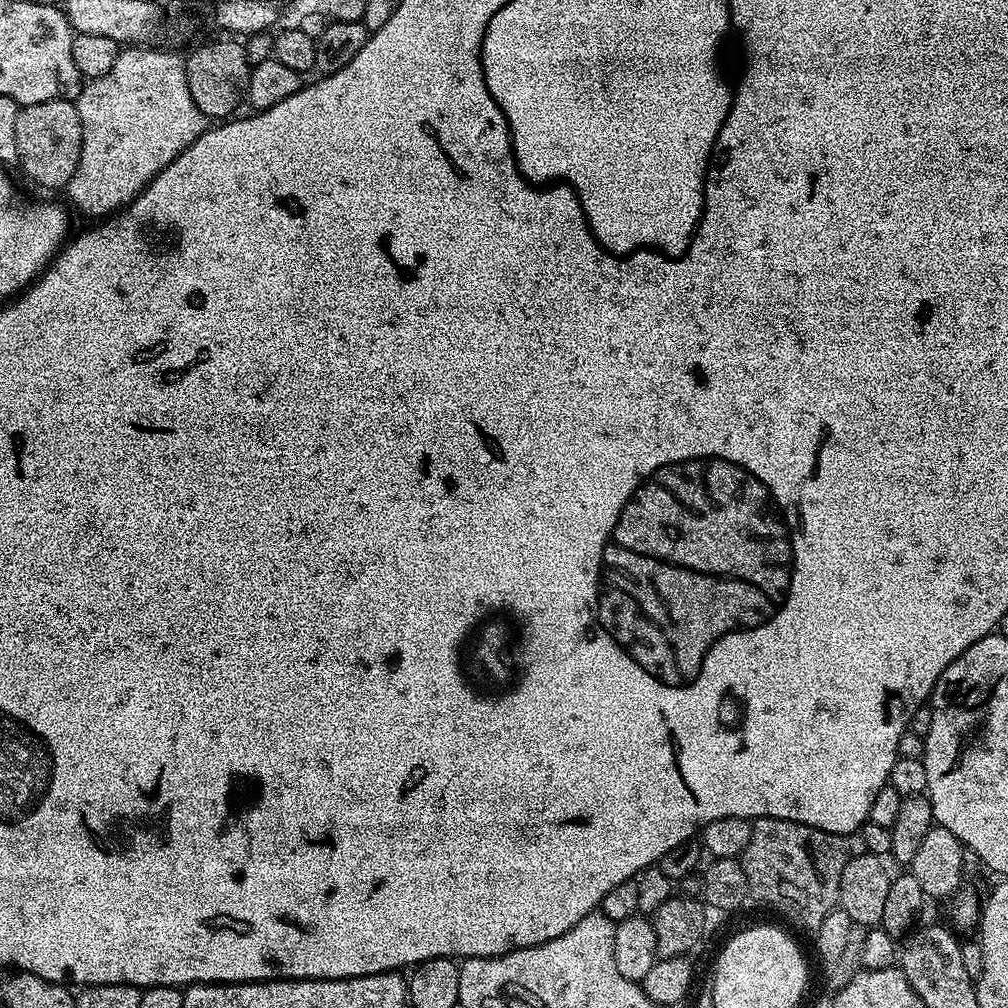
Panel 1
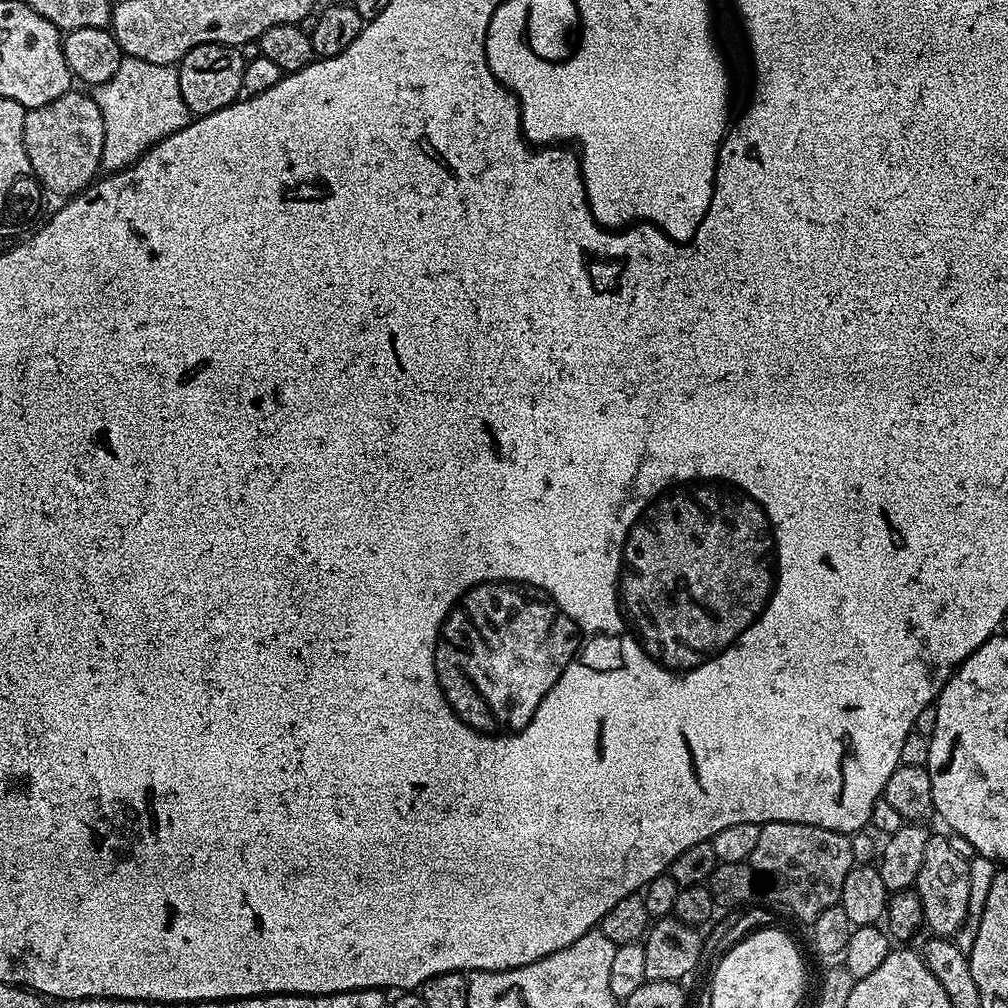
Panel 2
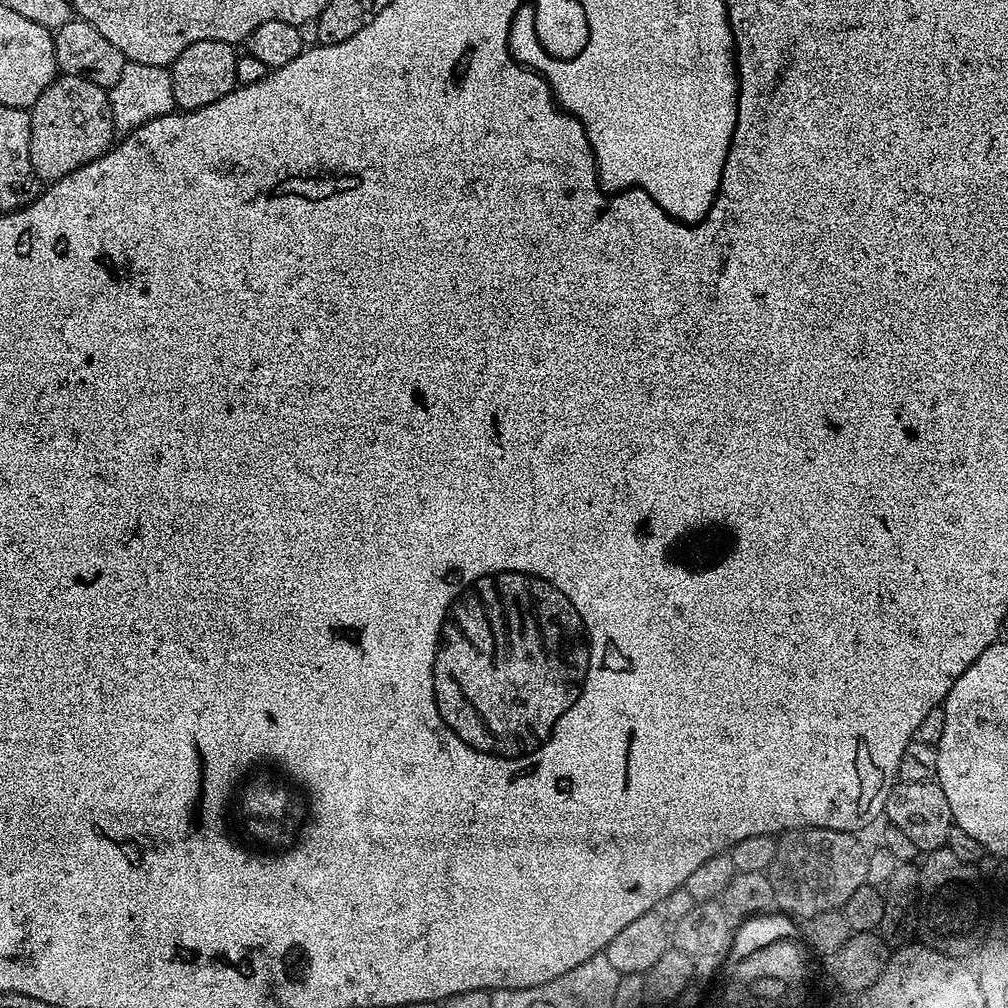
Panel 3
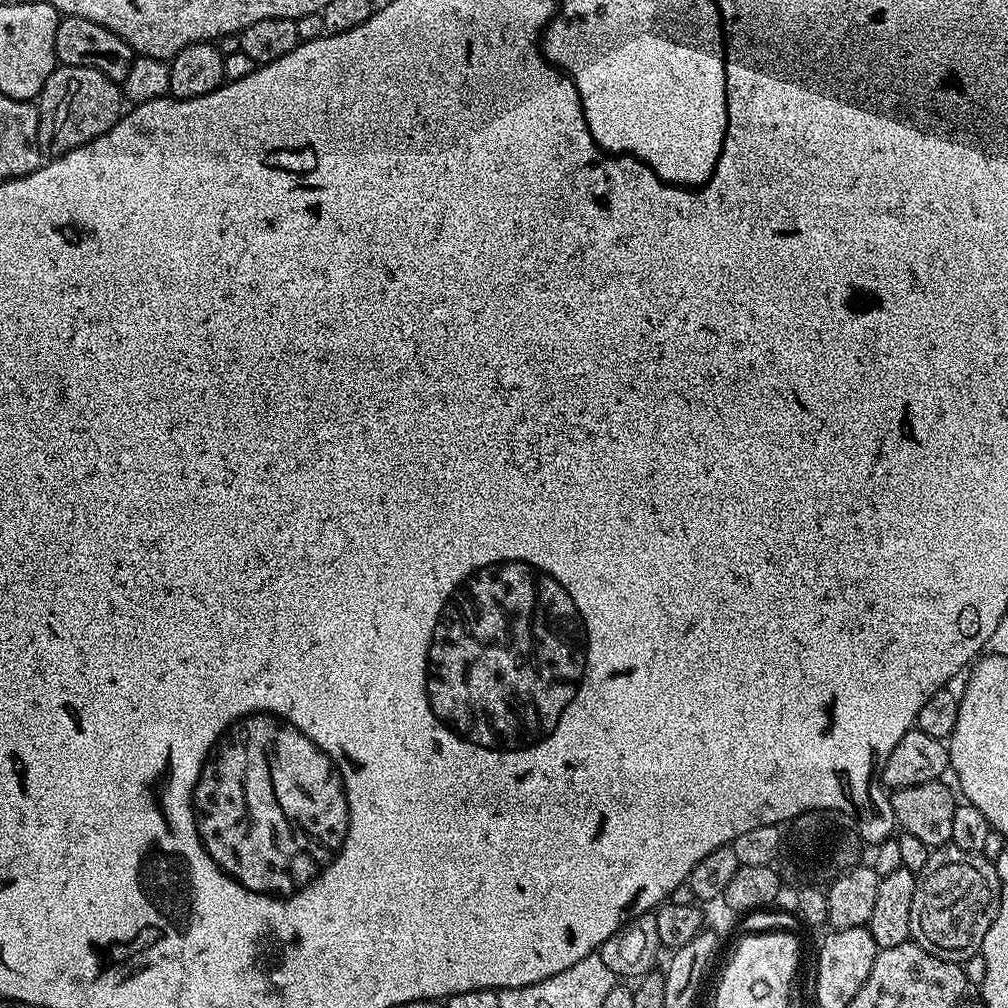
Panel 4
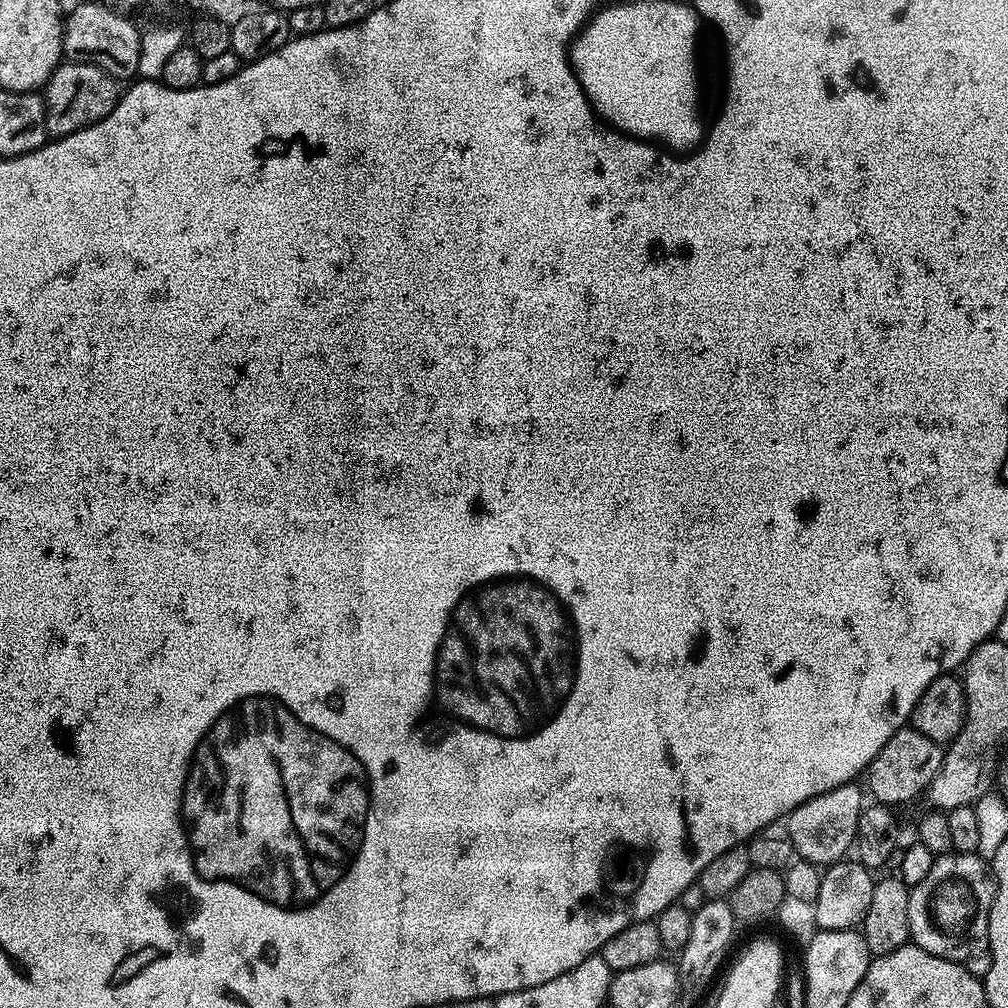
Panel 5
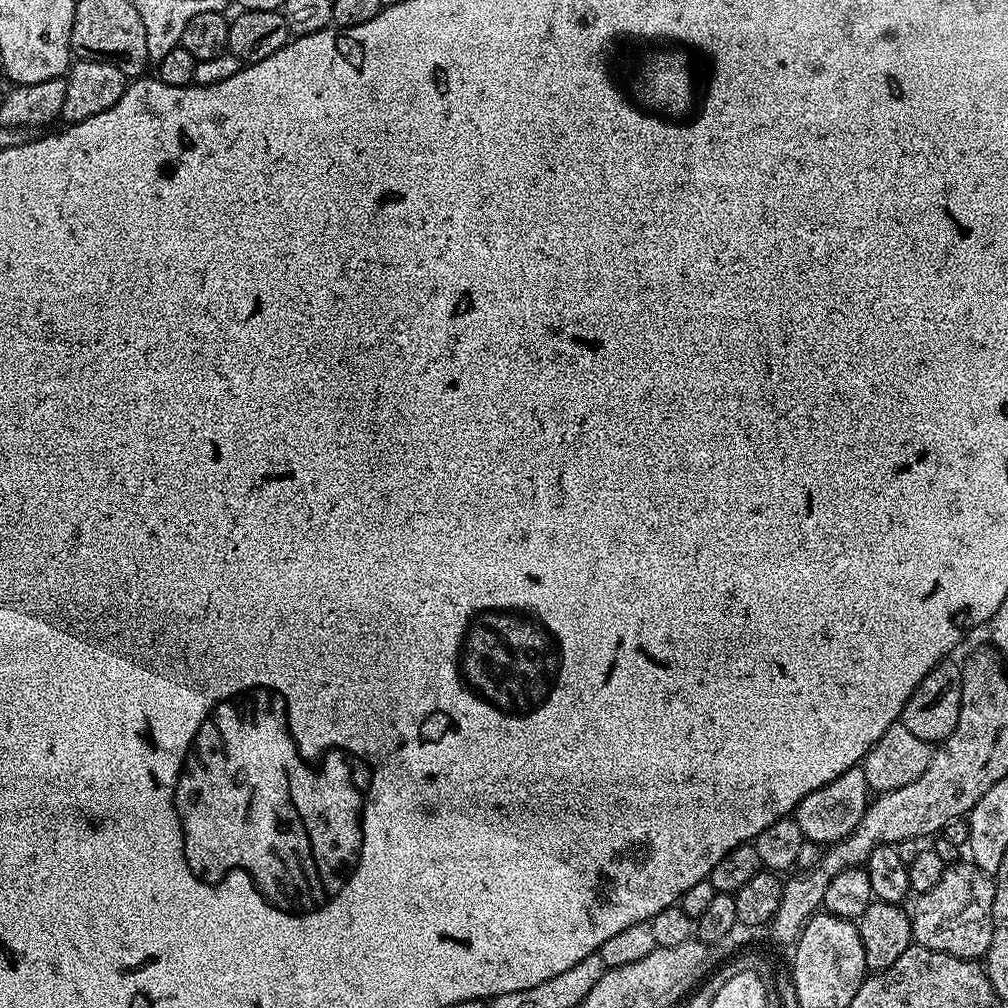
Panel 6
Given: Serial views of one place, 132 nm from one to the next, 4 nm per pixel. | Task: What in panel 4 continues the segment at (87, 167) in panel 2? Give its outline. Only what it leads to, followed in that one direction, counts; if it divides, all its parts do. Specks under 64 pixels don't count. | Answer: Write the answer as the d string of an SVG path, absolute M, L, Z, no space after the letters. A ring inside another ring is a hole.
M60 64L46 78L38 97L40 117L38 118L38 146L45 157L55 158L86 142L94 142L110 126L120 121L122 115L122 88L119 83L98 70L86 66Z

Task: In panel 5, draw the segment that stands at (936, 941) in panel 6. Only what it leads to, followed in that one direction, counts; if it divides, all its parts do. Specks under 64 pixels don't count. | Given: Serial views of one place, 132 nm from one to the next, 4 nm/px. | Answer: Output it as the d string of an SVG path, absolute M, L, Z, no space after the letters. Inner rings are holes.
M953 851L951 854L937 855L930 866L930 874L926 874L922 882L911 885L908 894L908 934L911 943L930 954L938 954L938 958L968 962L979 948L987 945L990 906L995 897L996 881L987 859L971 852Z

